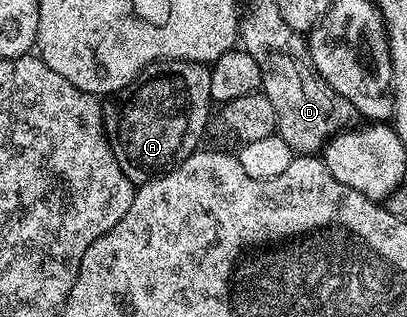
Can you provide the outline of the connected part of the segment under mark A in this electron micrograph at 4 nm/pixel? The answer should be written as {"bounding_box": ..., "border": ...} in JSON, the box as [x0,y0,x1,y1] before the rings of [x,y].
{"bounding_box":[114,60,213,185],"border":[[[161,60],[152,64],[141,79],[131,87],[118,93],[119,109],[115,112],[114,150],[117,166],[121,166],[121,174],[129,178],[133,185],[147,184],[166,172],[171,172],[185,158],[189,158],[200,147],[203,131],[207,128],[207,119],[213,116],[213,101],[209,82],[211,70],[203,64],[195,64],[192,60]]]}

